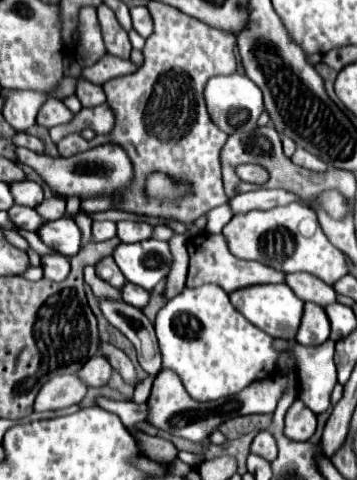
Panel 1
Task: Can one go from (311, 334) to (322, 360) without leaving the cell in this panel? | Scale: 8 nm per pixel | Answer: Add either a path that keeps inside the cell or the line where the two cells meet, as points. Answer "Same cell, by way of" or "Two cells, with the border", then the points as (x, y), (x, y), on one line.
Two cells, with the border (296, 342), (299, 342), (301, 345), (306, 346), (319, 346), (323, 345), (323, 343), (325, 343), (325, 341), (328, 341), (329, 339)

